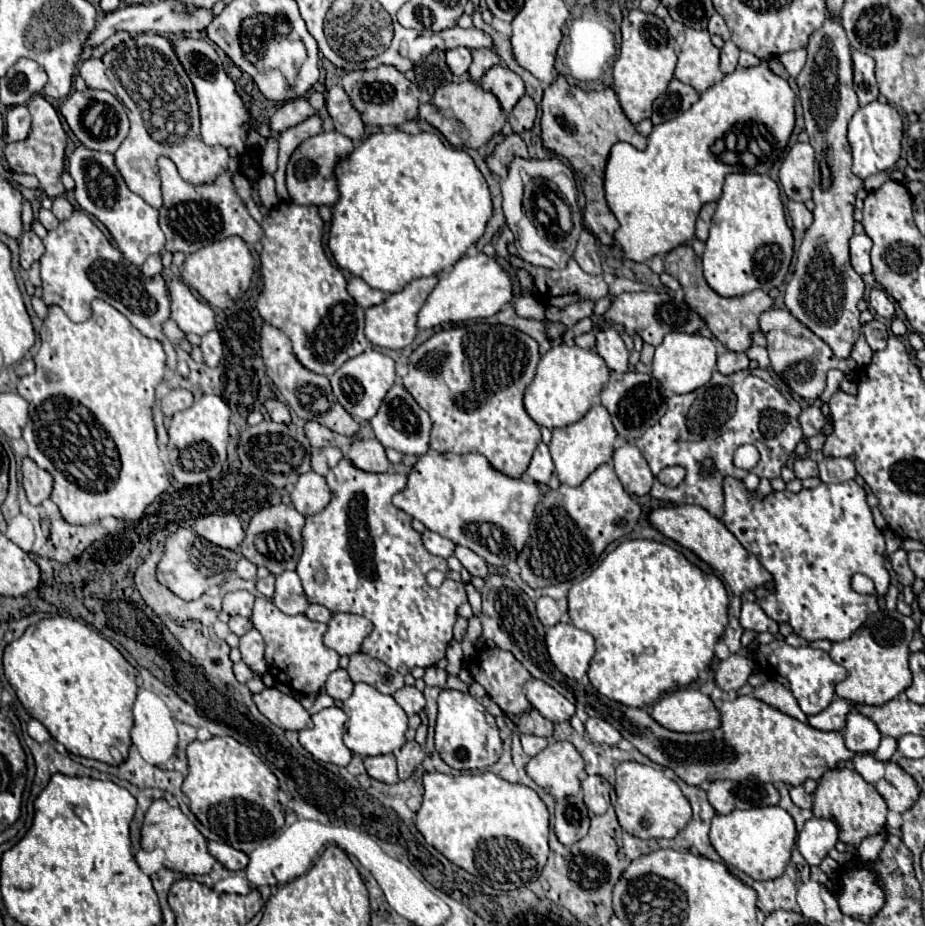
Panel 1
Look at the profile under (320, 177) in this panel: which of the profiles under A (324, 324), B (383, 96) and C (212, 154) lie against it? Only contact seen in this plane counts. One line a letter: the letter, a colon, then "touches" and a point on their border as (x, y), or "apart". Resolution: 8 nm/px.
A: touches (302, 204)
B: apart
C: apart

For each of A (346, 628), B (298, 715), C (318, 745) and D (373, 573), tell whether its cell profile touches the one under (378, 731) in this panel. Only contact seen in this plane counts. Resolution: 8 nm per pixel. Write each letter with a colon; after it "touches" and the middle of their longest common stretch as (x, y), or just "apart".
A: apart
B: apart
C: touches (345, 731)
D: apart

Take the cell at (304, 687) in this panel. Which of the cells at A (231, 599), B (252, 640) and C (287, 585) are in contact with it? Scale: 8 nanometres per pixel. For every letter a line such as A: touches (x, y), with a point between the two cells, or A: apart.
A: touches (253, 607)
B: touches (264, 653)
C: touches (283, 612)

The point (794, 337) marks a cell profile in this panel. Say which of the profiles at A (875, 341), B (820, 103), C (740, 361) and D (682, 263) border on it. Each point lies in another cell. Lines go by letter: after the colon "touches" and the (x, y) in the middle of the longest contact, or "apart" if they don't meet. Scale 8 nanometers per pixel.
A: apart
B: touches (813, 332)
C: apart
D: touches (760, 314)

